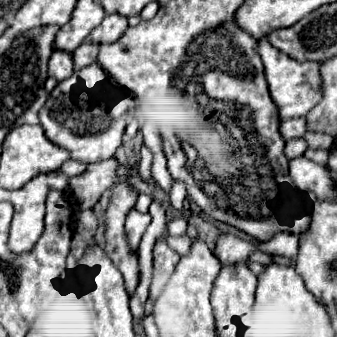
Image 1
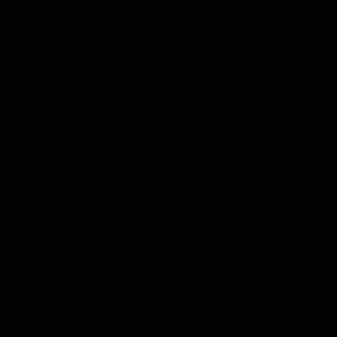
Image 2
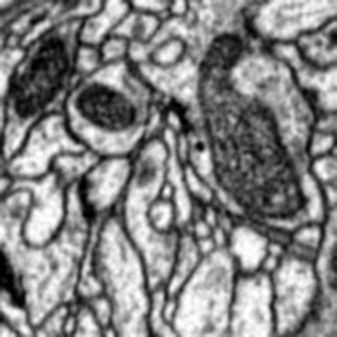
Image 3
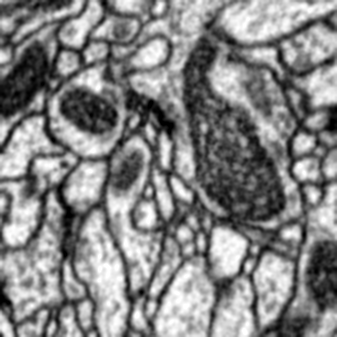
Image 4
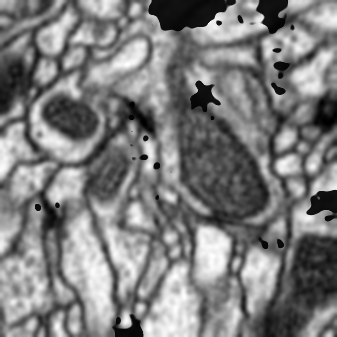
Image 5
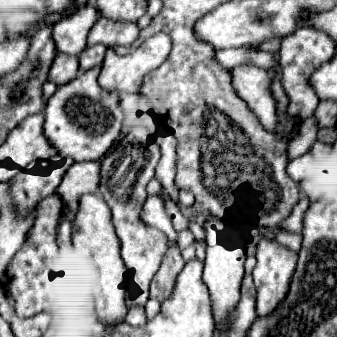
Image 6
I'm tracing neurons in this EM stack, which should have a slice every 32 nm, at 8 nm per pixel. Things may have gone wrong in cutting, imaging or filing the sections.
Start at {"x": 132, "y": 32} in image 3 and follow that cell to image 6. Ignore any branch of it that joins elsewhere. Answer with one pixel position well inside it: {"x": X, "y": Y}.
{"x": 112, "y": 33}

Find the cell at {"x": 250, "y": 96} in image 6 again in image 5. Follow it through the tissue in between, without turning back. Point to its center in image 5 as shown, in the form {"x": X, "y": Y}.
{"x": 234, "y": 82}

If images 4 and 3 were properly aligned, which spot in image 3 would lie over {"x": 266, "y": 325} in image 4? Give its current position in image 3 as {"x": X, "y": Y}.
{"x": 285, "y": 323}

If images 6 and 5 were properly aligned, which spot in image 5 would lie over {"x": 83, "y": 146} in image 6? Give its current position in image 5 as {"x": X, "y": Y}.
{"x": 66, "y": 150}

